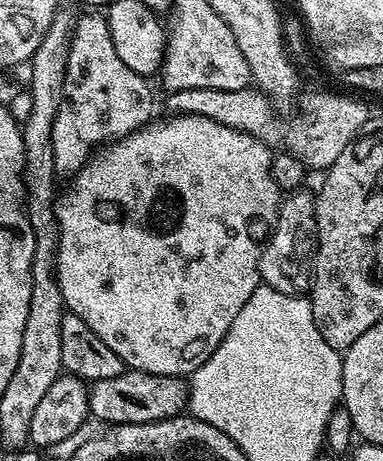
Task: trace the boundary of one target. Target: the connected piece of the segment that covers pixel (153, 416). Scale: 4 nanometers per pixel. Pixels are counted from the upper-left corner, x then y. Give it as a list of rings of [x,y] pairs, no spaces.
[[[128,369],[118,377],[97,379],[89,386],[89,414],[111,426],[171,419],[187,408],[188,389],[189,384],[179,376],[148,374]]]

